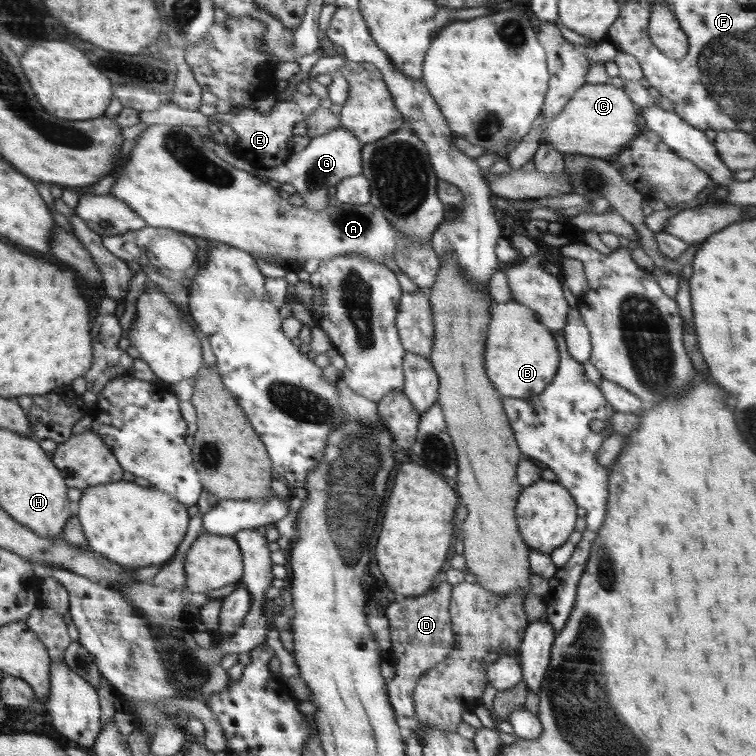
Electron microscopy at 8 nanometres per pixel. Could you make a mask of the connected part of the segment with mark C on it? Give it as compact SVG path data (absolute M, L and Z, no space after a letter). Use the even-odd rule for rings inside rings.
M610 81L602 84L586 83L573 94L564 109L548 121L541 134L541 142L563 155L586 154L602 159L602 156L621 152L622 146L634 139L636 126L638 114L622 88L615 87Z

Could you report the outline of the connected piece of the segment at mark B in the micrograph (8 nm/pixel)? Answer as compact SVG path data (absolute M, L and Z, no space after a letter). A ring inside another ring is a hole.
M514 300L495 303L487 334L487 376L502 398L530 398L554 380L560 362L554 334L539 321L535 311Z

